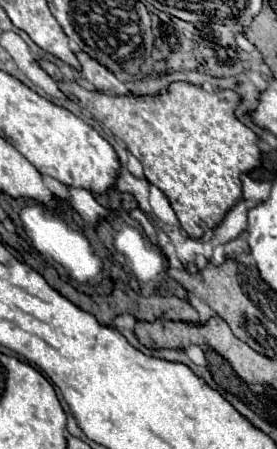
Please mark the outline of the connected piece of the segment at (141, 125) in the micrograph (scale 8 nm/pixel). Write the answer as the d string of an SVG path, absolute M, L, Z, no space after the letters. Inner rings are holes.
M38 61L38 65L56 81L64 95L68 95L82 109L90 111L94 119L114 133L116 139L124 141L126 149L144 165L144 177L168 197L180 227L190 237L202 237L204 229L214 227L224 219L228 209L242 197L242 183L238 177L260 165L260 149L256 145L258 137L234 117L240 95L230 89L204 91L200 85L174 81L164 93L158 95L106 95L102 91L88 91L76 81L64 79L58 67L50 61Z

